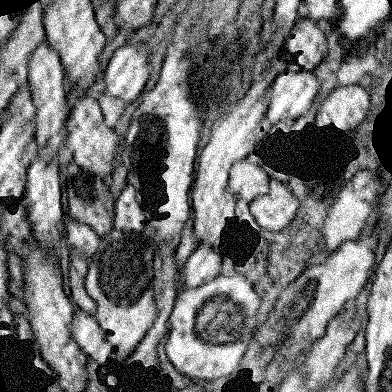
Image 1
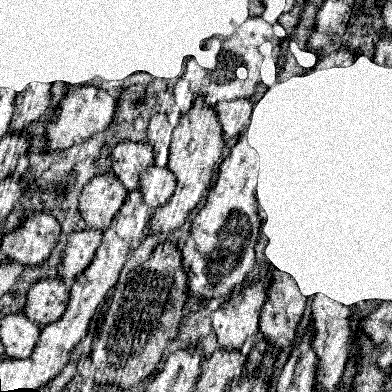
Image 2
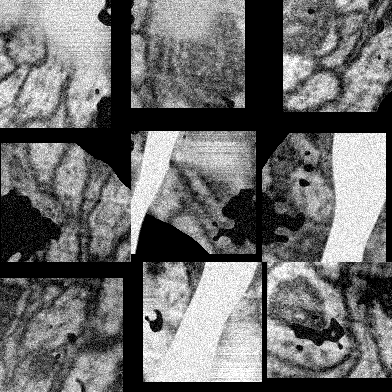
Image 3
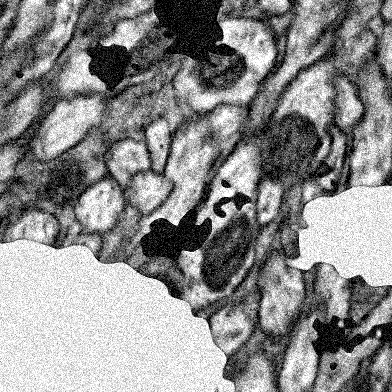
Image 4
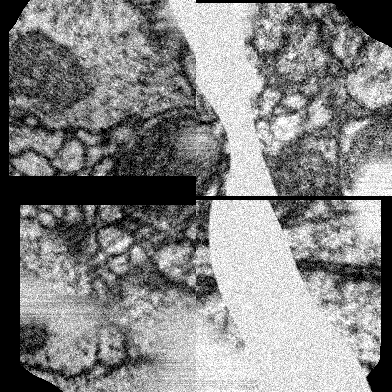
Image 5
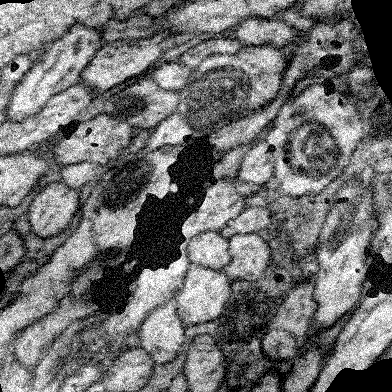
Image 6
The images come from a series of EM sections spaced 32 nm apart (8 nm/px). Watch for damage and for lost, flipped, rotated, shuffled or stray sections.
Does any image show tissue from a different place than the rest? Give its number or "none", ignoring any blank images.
5

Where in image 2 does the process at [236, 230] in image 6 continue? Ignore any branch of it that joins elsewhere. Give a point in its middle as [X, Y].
[159, 134]

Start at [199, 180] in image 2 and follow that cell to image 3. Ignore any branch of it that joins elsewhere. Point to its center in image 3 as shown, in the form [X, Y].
[43, 90]

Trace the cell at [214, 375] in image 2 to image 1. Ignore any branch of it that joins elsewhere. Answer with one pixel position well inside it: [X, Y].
[135, 4]

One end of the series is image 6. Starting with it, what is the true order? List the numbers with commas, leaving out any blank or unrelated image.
6, 1, 3, 4, 2

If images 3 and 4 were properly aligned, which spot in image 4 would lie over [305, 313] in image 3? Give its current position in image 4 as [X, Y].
[227, 67]

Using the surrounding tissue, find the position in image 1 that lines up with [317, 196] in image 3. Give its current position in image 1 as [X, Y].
[335, 108]

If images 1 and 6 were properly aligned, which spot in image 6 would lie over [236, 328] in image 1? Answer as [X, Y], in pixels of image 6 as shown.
[328, 157]

